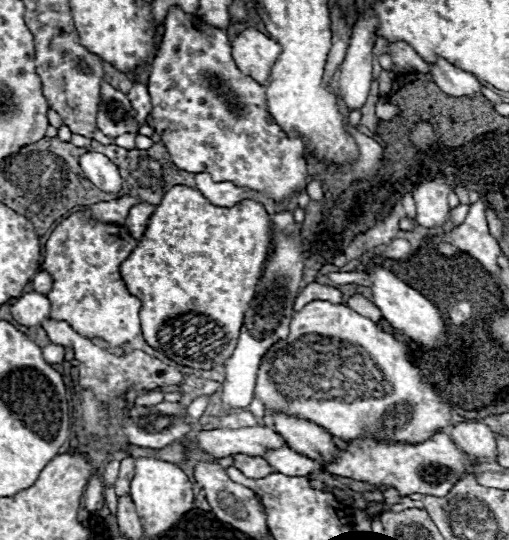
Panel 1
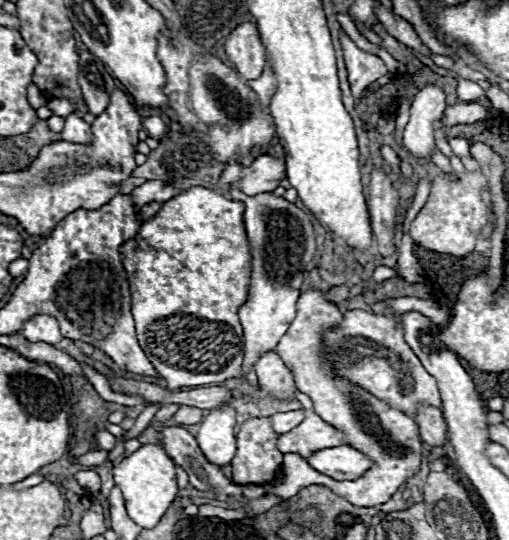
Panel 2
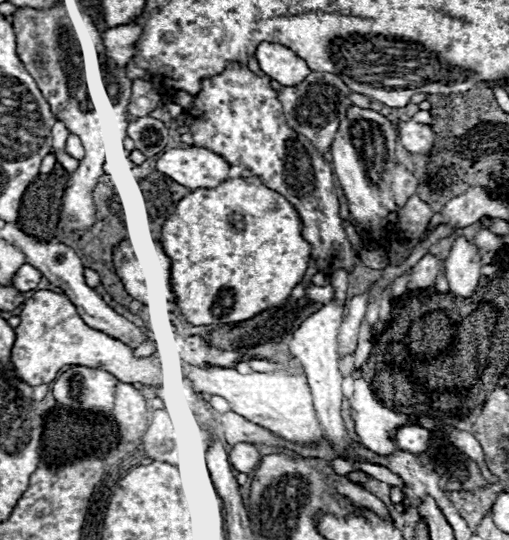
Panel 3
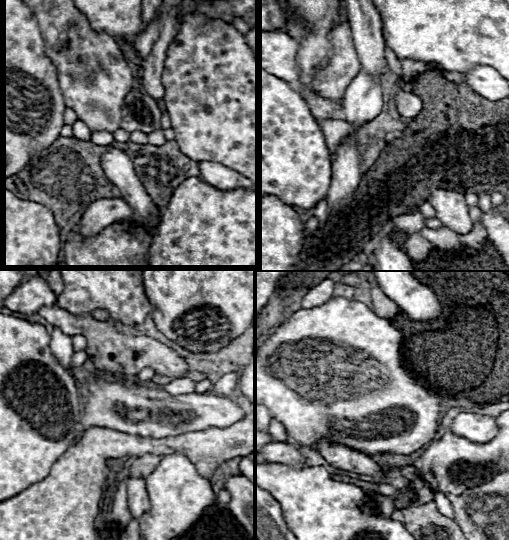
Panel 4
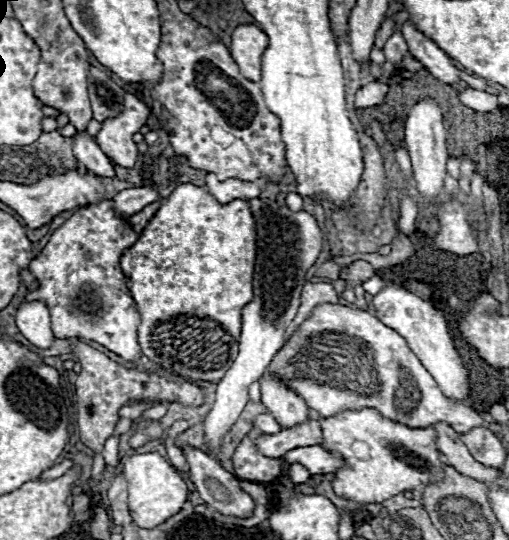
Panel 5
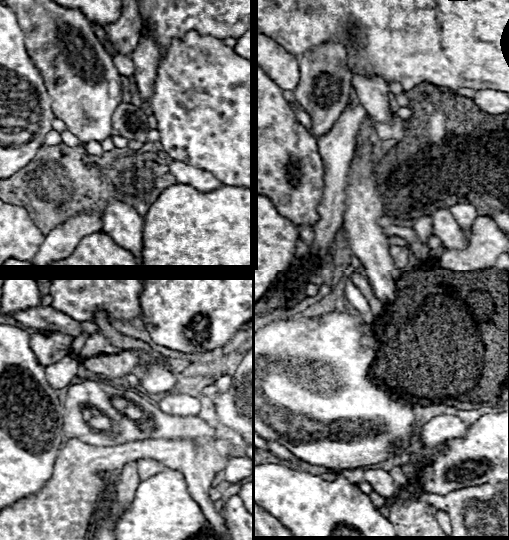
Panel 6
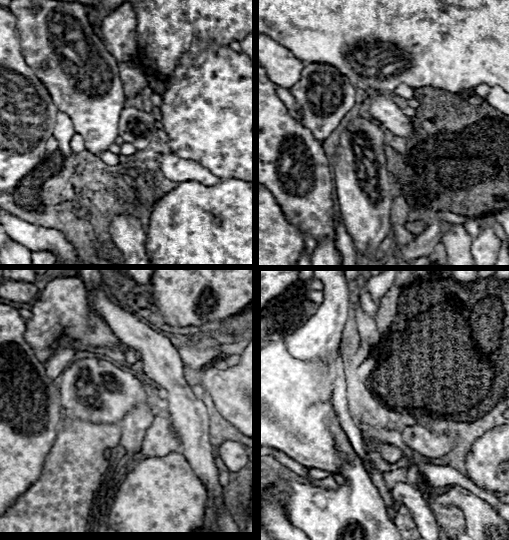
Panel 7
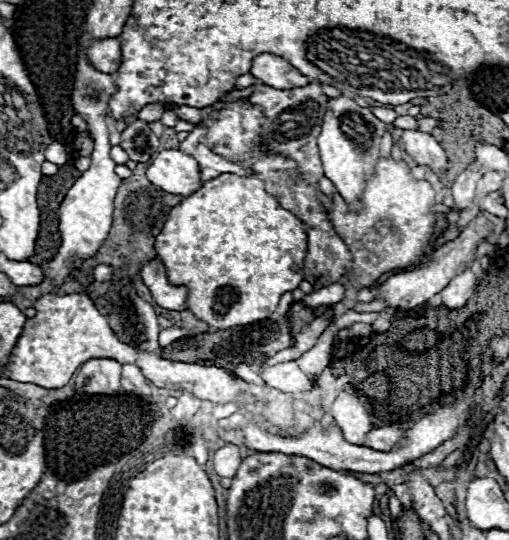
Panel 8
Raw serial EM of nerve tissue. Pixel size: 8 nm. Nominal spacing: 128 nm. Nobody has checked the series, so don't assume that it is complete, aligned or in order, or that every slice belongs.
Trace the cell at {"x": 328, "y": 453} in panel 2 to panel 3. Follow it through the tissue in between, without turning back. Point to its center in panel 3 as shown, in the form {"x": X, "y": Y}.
{"x": 243, "y": 457}

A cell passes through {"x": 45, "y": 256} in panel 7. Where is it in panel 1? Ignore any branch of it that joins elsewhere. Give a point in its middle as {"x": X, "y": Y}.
{"x": 116, "y": 211}

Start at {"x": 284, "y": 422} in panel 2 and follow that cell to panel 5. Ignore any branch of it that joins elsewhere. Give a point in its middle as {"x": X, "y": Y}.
{"x": 265, "y": 423}

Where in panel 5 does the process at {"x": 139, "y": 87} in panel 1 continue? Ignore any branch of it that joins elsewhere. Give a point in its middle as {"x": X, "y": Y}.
{"x": 116, "y": 140}

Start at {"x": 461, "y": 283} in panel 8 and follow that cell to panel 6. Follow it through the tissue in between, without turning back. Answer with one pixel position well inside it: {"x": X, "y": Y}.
{"x": 445, "y": 226}

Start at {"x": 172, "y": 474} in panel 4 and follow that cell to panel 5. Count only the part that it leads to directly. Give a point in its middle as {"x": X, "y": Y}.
{"x": 157, "y": 491}

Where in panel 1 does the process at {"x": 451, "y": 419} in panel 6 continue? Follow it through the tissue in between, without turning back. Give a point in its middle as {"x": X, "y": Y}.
{"x": 476, "y": 439}

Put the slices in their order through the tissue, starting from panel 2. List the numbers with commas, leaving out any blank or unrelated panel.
2, 5, 1, 4, 6, 7, 3, 8

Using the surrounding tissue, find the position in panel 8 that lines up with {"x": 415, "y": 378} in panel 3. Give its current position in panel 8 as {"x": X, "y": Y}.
{"x": 410, "y": 379}

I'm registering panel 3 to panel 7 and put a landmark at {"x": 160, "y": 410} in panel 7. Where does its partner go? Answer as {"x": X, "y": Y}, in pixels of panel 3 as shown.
{"x": 153, "y": 420}

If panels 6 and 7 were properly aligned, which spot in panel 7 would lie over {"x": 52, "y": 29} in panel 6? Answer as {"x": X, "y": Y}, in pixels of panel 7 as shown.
{"x": 54, "y": 29}

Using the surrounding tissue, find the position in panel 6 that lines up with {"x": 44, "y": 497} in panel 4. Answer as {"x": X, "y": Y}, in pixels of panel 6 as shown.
{"x": 29, "y": 507}

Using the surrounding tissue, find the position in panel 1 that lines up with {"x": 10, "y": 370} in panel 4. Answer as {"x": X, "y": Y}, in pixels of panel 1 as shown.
{"x": 1, "y": 371}

